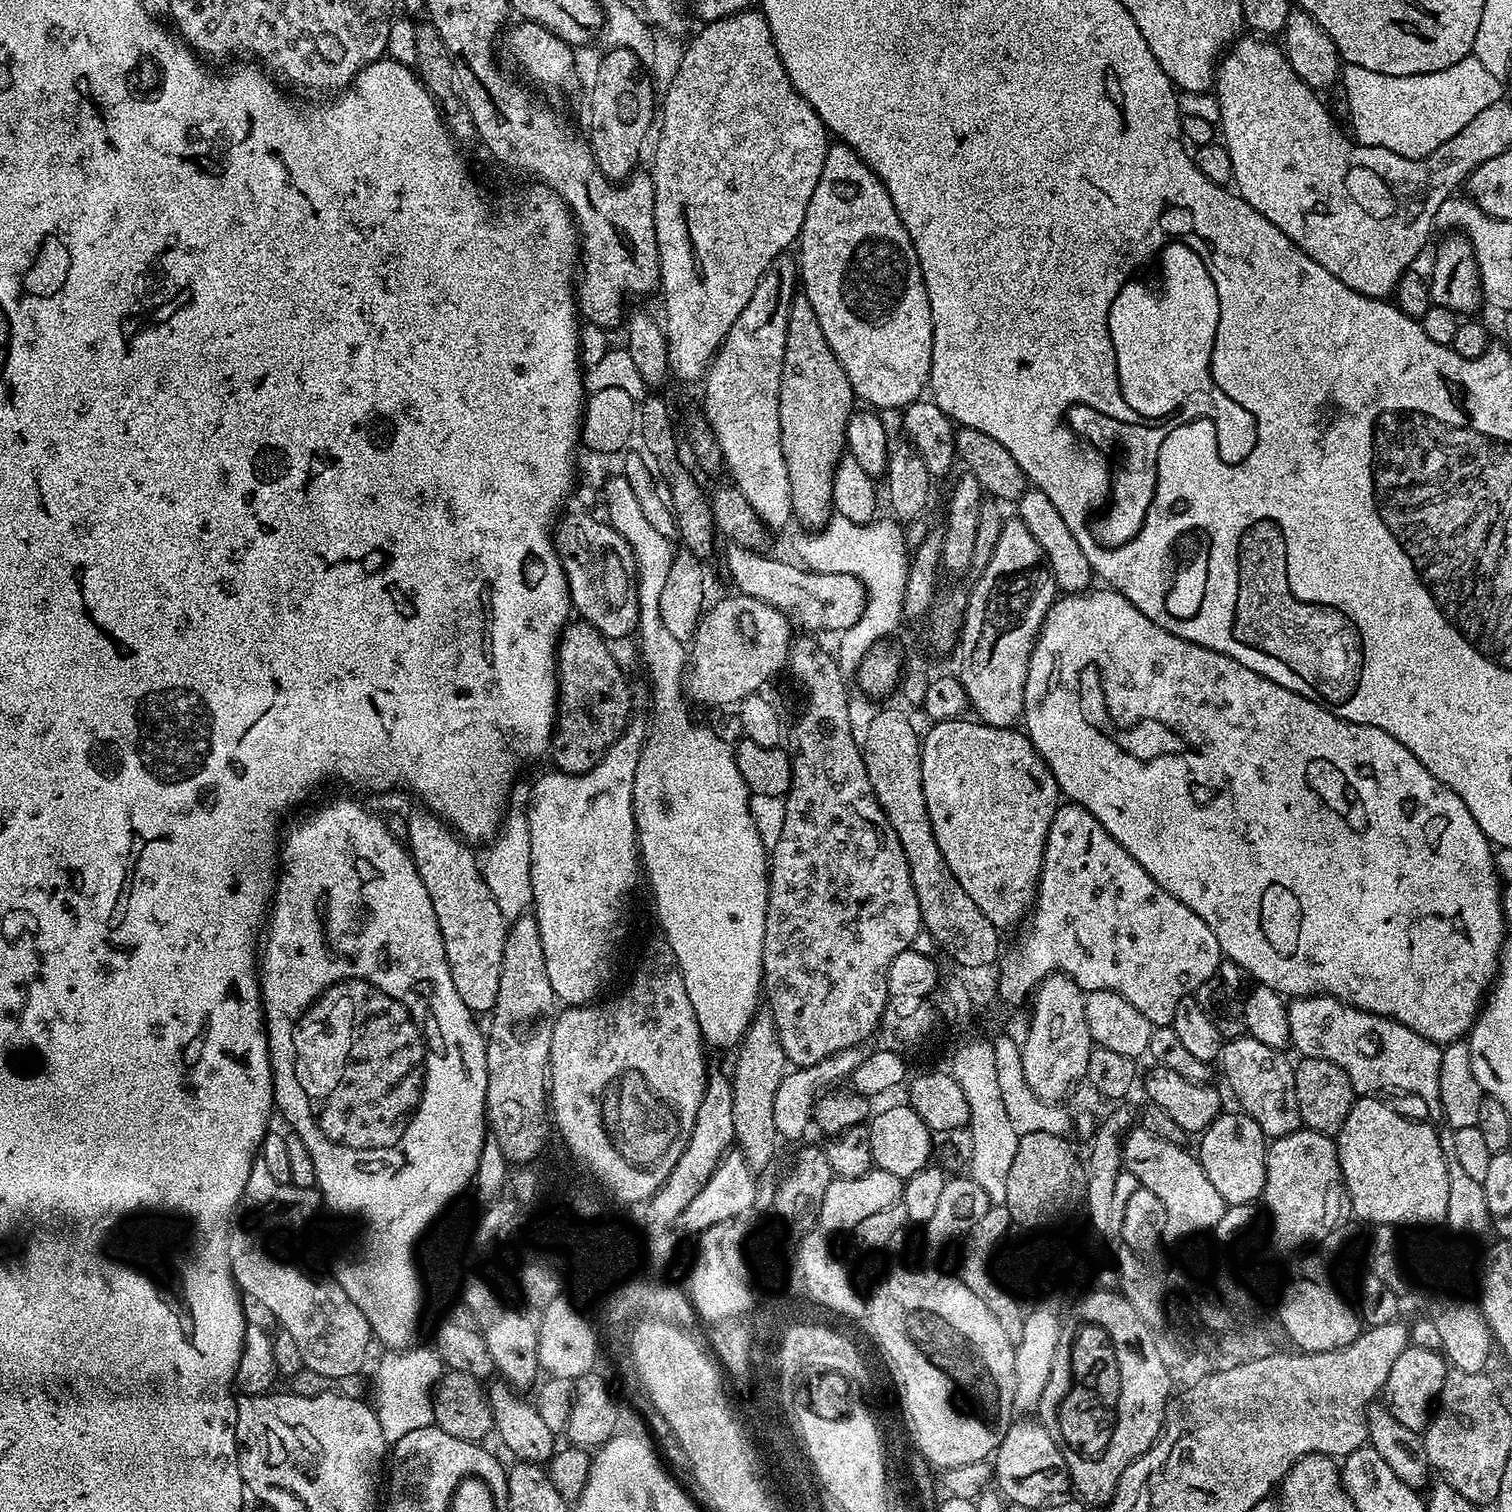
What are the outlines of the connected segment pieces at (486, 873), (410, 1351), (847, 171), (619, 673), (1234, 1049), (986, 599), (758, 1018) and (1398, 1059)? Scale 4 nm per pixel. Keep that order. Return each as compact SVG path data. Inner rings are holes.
M517 785L509 793L505 817L501 823L501 832L489 845L490 850L486 862L482 864L482 875L487 888L498 905L498 910L506 922L517 920L525 915L533 905L533 882L530 878L530 834L528 820L528 805L531 803L531 793L527 785Z
M409 1346L403 1350L385 1351L383 1353L385 1356L377 1362L376 1373L372 1376L372 1396L370 1395L370 1403L376 1409L378 1426L382 1426L384 1442L388 1446L396 1444L402 1438L406 1438L406 1434L410 1434L414 1430L431 1428L434 1424L432 1398L434 1389L440 1383L440 1378L444 1375L446 1367L443 1361L440 1360L439 1354L431 1347L416 1347Z
M836 142L828 149L826 162L822 166L822 178L818 178L818 186L814 186L814 194L810 194L810 206L806 206L806 218L802 218L802 230L798 237L799 248L798 280L802 285L802 293L810 300L826 341L834 352L834 358L841 364L855 392L855 399L860 402L865 400L868 403L865 405L876 410L885 410L884 408L903 410L921 399L929 387L932 374L932 311L918 262L918 254L914 250L914 242L910 242L910 234L906 234L906 226L902 226L902 218L898 218L898 210L894 210L894 202L886 186L876 177L867 162L848 144Z
M585 620L569 623L560 633L556 650L558 707L550 745L550 757L559 771L590 770L629 727L632 692L615 654L608 647L610 644L606 637Z
M1247 1034L1227 1041L1220 1052L1219 1067L1224 1067L1228 1088L1236 1095L1239 1107L1258 1122L1265 1137L1275 1138L1300 1131L1298 1097L1294 1094L1294 1064L1279 1048L1265 1046Z
M1018 518L1003 521L993 557L983 561L982 568L984 573L977 578L972 593L967 593L964 605L962 627L958 633L958 679L966 690L975 719L981 724L999 728L1016 728L1024 715L1024 691L1030 654L1034 650L1046 614L1058 599L1056 579L1044 558L1042 546L1038 546L1038 538L1034 538L1034 534L1030 534L1030 530L1026 530L1026 526Z
M757 1011L750 1026L744 1031L736 1052L736 1069L730 1072L733 1092L735 1143L753 1173L760 1174L769 1167L776 1152L778 1135L774 1124L774 1100L782 1078L789 1071L790 1062L778 1042L778 1030L772 1013Z
M1297 996L1288 1004L1290 1022L1290 1044L1300 1051L1301 1057L1317 1056L1342 1066L1358 1094L1380 1094L1383 1088L1393 1088L1396 1092L1413 1092L1430 1111L1441 1111L1439 1094L1439 1074L1441 1045L1414 1034L1406 1025L1388 1016L1373 1012L1361 1012L1351 1004L1343 1004L1335 996Z

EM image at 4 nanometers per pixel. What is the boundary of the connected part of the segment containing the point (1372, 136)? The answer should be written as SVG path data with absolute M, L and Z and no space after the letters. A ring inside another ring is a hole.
M1473 55L1446 66L1446 70L1409 76L1391 76L1366 70L1366 66L1344 64L1338 80L1341 85L1344 83L1344 100L1352 119L1350 132L1356 143L1378 146L1411 160L1420 160L1438 150L1466 122L1474 122L1486 106L1494 106L1502 98L1501 77L1490 74Z

